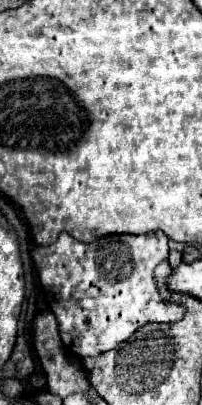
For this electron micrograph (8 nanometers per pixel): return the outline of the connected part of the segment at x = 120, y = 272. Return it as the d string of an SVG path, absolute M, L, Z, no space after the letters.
M162 231L146 235L108 235L94 243L80 243L68 233L60 233L58 241L32 249L32 261L38 271L40 285L56 315L58 331L64 347L78 357L92 357L124 343L136 329L146 323L172 323L182 319L184 307L164 303L156 291L154 267L168 259L168 237Z

